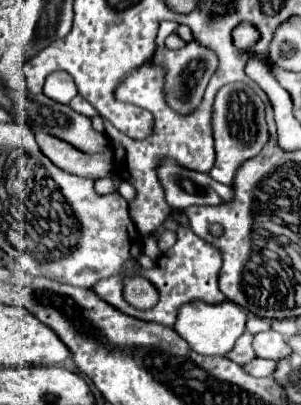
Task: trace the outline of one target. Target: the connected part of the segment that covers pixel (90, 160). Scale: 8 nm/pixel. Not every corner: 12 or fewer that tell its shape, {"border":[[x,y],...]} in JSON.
{"border":[[36,134],[40,150],[64,172],[106,178],[110,154],[84,154],[68,142]]}

